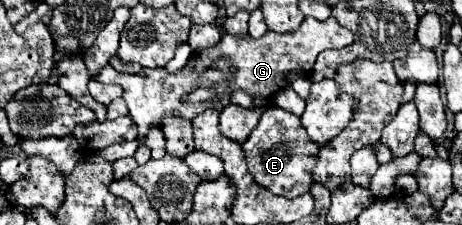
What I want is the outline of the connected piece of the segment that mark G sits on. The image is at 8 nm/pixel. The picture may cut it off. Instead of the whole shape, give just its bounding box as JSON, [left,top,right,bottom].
[97,17,353,143]

